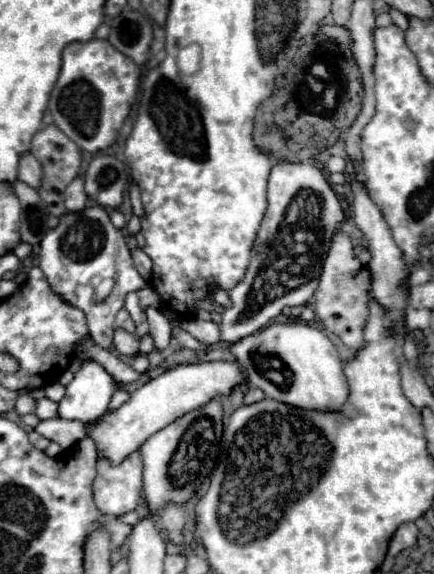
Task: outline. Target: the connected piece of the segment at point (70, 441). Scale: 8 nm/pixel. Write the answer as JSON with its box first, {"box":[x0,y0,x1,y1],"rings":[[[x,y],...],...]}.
{"box":[35,416,85,450],"rings":[[[59,416],[49,418],[49,420],[41,420],[35,426],[35,430],[41,436],[57,442],[63,450],[73,448],[79,440],[85,438],[85,424],[81,424],[77,420],[65,420],[65,418],[59,418]]]}

